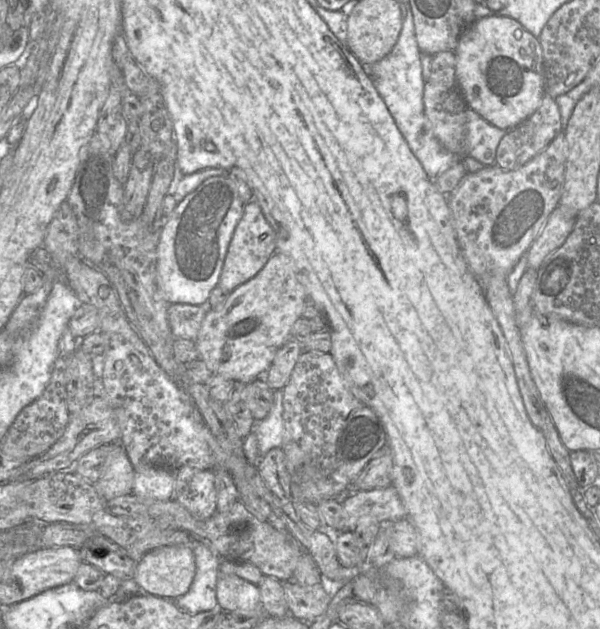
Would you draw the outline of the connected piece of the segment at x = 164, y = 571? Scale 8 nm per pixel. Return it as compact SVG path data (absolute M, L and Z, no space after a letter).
M190 545L163 546L145 554L136 564L131 578L145 591L159 596L179 598L186 594L196 574L196 560Z

